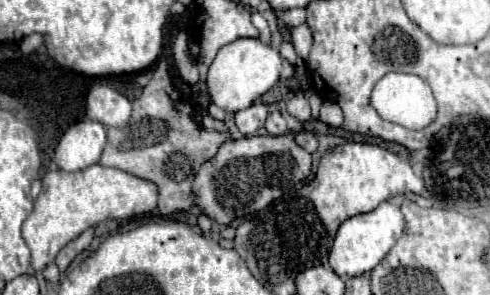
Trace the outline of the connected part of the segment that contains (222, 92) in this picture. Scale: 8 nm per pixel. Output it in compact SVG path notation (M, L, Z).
M237 39L221 47L209 67L207 73L209 97L219 109L237 113L239 109L251 107L261 95L265 95L279 81L281 67L283 59L273 47L261 43L259 39Z

